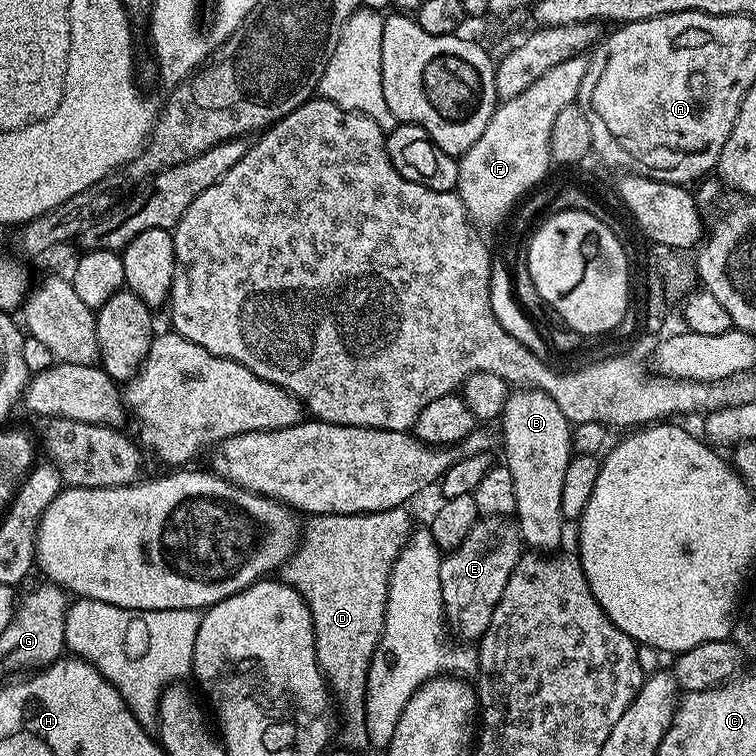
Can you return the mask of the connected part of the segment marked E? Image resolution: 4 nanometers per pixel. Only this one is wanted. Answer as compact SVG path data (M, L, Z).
M480 516L470 534L453 552L440 561L442 602L447 627L456 628L461 641L476 642L483 636L490 618L494 618L494 606L510 582L510 574L522 555L520 530L511 519L502 516Z

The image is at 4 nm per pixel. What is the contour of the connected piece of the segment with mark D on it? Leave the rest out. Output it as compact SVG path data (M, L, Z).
M401 506L362 515L312 516L305 521L300 547L280 570L281 579L299 593L311 612L319 668L328 681L329 691L335 701L337 698L344 718L344 726L338 730L338 744L350 754L371 747L369 731L366 730L365 688L373 652L384 629L385 610L388 608L388 584L393 564L414 530L408 510L407 507Z

